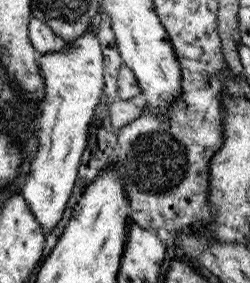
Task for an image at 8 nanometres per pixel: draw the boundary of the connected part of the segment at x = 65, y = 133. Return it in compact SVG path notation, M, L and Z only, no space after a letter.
M94 24L80 38L69 41L64 52L37 55L44 74L45 96L38 109L34 130L38 136L38 151L21 194L42 230L48 232L60 222L66 211L87 143L88 129L104 90L103 54L95 32Z

